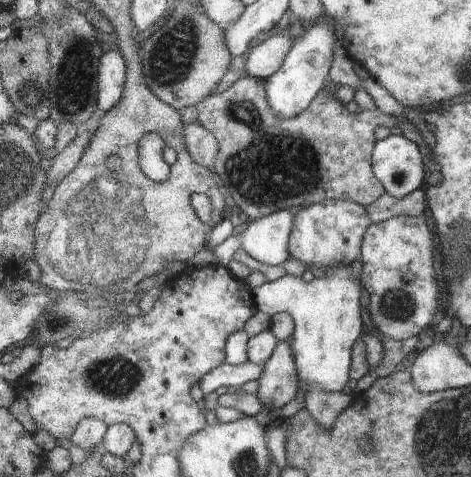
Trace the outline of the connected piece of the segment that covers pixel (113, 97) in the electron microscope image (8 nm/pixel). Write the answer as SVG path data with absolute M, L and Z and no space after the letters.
M107 51L99 58L97 66L98 114L108 112L120 102L126 82L126 64L120 52Z

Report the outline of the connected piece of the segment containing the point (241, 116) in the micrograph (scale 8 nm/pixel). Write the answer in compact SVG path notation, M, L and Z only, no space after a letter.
M264 76L242 77L233 85L230 85L227 89L218 91L213 95L203 98L196 105L196 112L198 112L196 121L198 121L206 130L209 130L209 132L213 134L213 137L216 139L218 145L218 152L216 153L213 168L211 170L214 172L218 180L222 180L222 184L228 188L228 192L230 192L232 198L234 198L237 208L244 212L250 220L255 221L259 218L266 217L267 214L270 214L275 210L302 208L326 199L353 200L354 202L360 203L366 207L369 204L372 204L372 202L374 202L377 198L380 198L380 195L385 193L383 184L376 178L376 175L372 172L371 167L371 156L375 142L377 141L376 136L374 135L374 130L376 130L378 126L385 126L389 128L396 126L400 128L401 124L405 124L405 120L407 120L406 123L408 124L413 124L413 121L406 119L401 115L386 115L377 108L363 110L357 115L350 113L346 109L346 105L341 103L337 98L334 98L333 92L337 86L338 84L334 84L334 82L326 84L326 86L324 86L324 88L320 90L320 92L313 98L313 101L310 102L308 108L291 119L280 119L271 109L271 106L267 102L266 98L266 79Z

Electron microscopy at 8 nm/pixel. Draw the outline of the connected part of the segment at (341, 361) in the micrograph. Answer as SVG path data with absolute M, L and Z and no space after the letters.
M352 263L342 267L331 267L335 274L326 278L316 278L305 282L303 277L285 274L284 277L262 284L251 289L256 310L268 314L287 312L292 317L294 328L289 345L294 359L296 376L299 382L299 396L309 389L319 389L326 393L340 393L350 380L351 352L353 344L362 334L362 318L360 317L360 290L363 287L362 278L352 275Z

